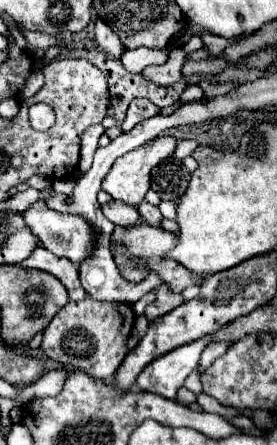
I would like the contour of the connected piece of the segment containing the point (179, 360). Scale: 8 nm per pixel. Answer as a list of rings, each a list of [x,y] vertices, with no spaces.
[[[204,336],[200,340],[188,342],[170,350],[168,354],[150,362],[138,376],[138,386],[144,392],[156,392],[158,396],[176,400],[178,388],[184,384],[188,374],[196,370],[200,362],[202,350],[212,342],[212,338]]]

